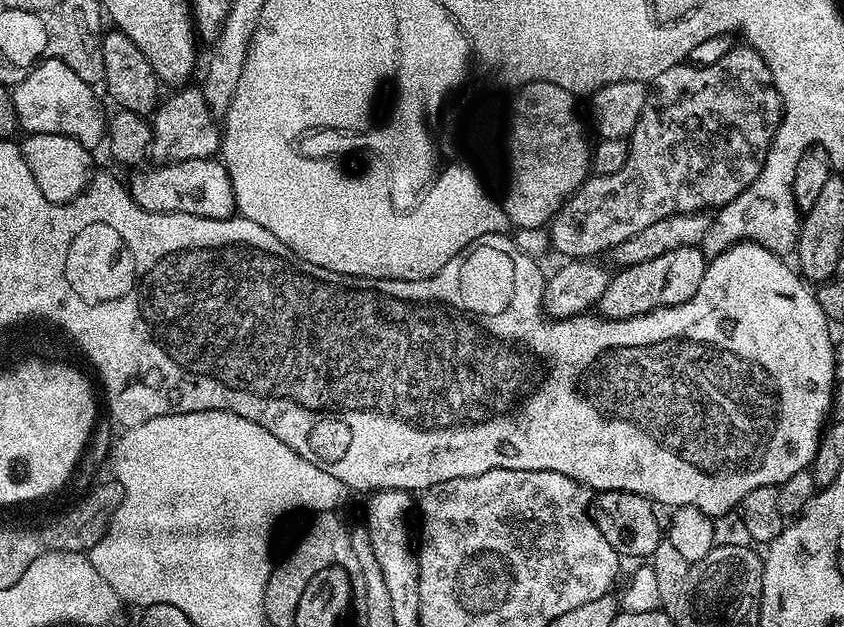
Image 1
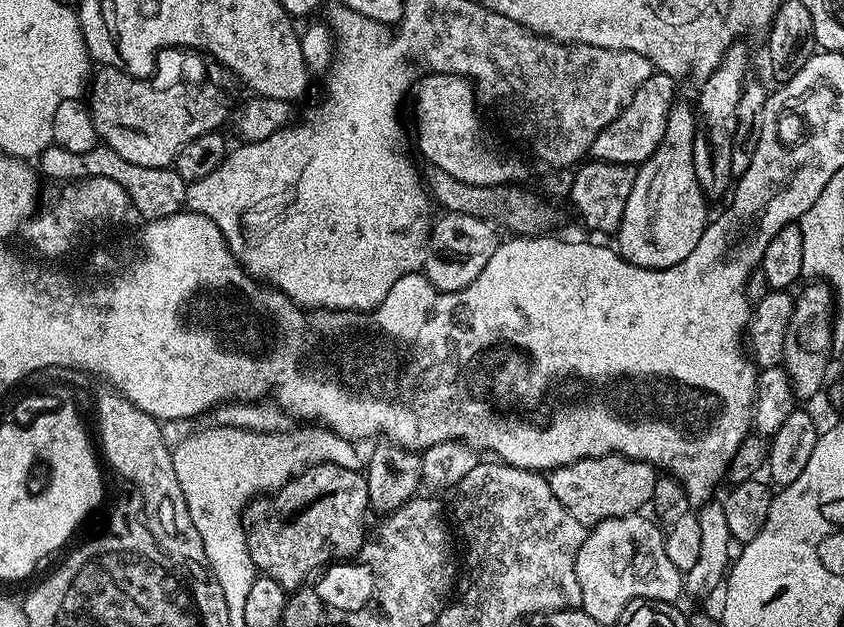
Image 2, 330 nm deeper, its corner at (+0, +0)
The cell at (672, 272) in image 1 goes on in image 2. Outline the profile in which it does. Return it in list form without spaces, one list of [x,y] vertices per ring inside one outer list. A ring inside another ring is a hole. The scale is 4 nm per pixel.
[[[743,42],[732,43],[725,50],[720,63],[703,77],[704,85],[700,88],[700,97],[694,100],[694,111],[696,113],[696,129],[694,130],[694,174],[698,178],[698,186],[709,198],[715,198],[729,191],[734,184],[734,173],[730,162],[730,150],[732,149],[732,139],[736,129],[736,119],[738,118],[738,102],[742,98],[746,87],[748,76],[748,48]]]

